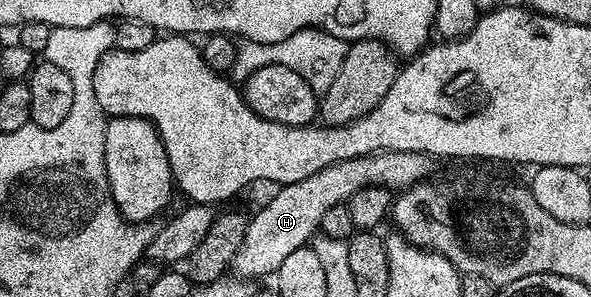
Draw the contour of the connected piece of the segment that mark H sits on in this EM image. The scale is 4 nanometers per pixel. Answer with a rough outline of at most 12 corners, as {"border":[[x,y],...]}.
{"border":[[369,153],[279,188],[232,266],[273,274],[356,191],[408,189],[429,153]]}

